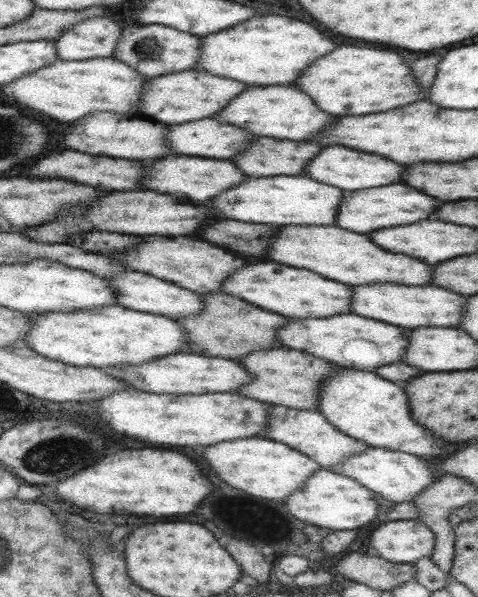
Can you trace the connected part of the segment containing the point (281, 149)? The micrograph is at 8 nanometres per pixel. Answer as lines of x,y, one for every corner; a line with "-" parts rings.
256,136
248,150
240,153
233,162
253,178
283,174
303,176
308,163
323,150
319,143

